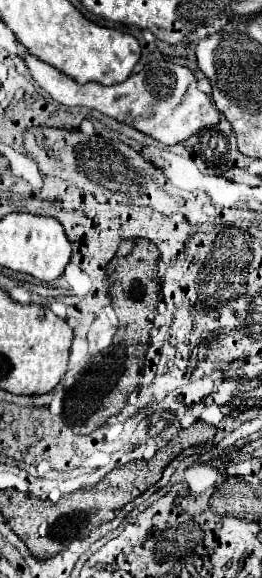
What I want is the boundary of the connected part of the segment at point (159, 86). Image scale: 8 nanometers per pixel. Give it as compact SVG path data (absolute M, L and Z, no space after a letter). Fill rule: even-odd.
M17 42L17 46L31 78L53 100L65 106L95 108L119 122L131 124L133 128L159 140L165 146L179 144L187 140L191 134L195 134L197 130L215 126L221 120L221 112L213 106L213 100L201 90L197 90L195 74L181 64L175 64L169 60L153 60L139 74L131 74L121 84L113 84L113 86L101 86L99 82L79 84L79 82L73 82L73 78L69 78L67 74L53 70L53 66L41 62L39 58L33 58L33 54L29 54L25 46L21 46L21 42Z

